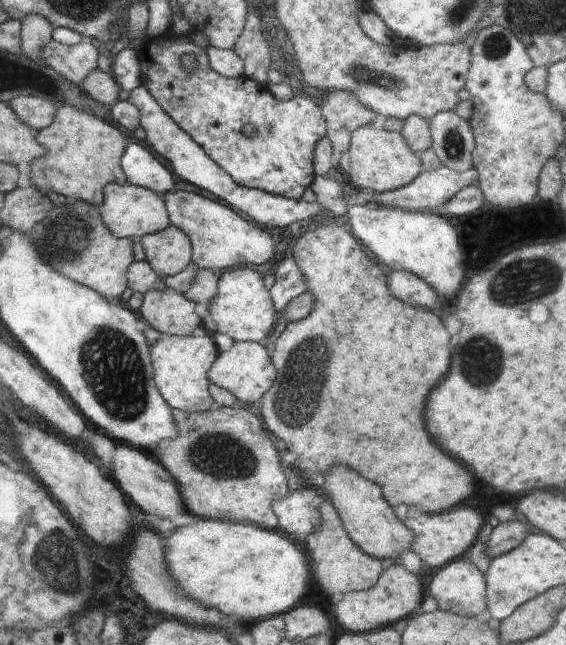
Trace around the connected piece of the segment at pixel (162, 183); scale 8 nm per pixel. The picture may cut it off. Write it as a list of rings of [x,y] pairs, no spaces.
[[[129,142],[127,151],[122,158],[127,182],[142,188],[152,189],[161,196],[174,191],[172,172],[144,146]]]

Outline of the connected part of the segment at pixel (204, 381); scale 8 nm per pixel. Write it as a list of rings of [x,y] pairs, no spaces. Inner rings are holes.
[[[164,335],[152,344],[151,353],[155,364],[155,383],[174,410],[201,413],[215,406],[214,397],[208,392],[208,375],[217,359],[218,350],[210,336]]]

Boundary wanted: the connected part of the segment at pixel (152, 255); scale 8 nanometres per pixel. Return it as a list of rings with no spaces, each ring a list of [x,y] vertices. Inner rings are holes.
[[[169,224],[163,231],[144,235],[140,242],[145,261],[163,278],[186,270],[192,263],[191,239],[181,228]]]

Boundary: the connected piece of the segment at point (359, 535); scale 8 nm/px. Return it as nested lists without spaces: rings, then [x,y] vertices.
[[[338,464],[336,468],[332,468],[332,472],[328,472],[324,488],[320,491],[332,500],[339,510],[339,516],[343,520],[343,524],[347,526],[351,539],[359,545],[368,556],[385,560],[387,563],[402,563],[401,555],[405,552],[412,552],[415,547],[415,533],[394,514],[394,509],[388,504],[388,501],[382,496],[382,490],[378,484],[362,478],[356,470]]]

